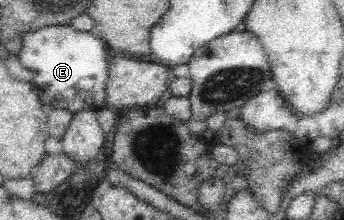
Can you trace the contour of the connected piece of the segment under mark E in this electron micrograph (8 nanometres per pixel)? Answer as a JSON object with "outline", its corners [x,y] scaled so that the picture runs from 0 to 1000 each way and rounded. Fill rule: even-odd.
{"outline":[[[142,114],[67,159],[61,191],[64,232],[52,268],[70,314],[99,332],[99,382],[113,455],[131,491],[186,491],[198,505],[285,500],[317,486],[308,441],[308,391],[317,355],[308,205],[285,159],[262,159],[198,114]]]}

